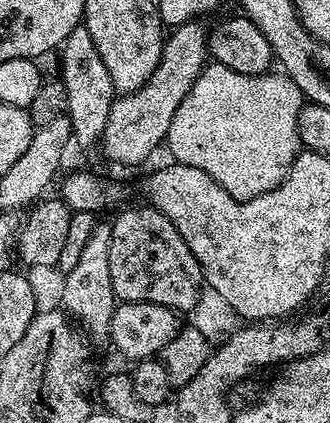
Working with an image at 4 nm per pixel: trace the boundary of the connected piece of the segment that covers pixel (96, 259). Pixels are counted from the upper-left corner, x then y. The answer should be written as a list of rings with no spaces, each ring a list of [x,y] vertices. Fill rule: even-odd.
[[[98,220],[95,231],[91,233],[91,239],[87,241],[87,247],[83,247],[83,252],[79,255],[79,263],[75,263],[75,267],[71,267],[71,271],[64,274],[65,282],[61,285],[61,302],[59,302],[60,308],[94,342],[95,340],[104,342],[108,338],[109,324],[115,308],[115,298],[111,287],[111,231],[113,226],[108,220],[104,220]]]

